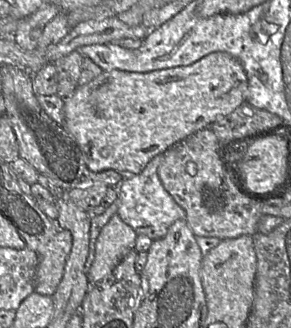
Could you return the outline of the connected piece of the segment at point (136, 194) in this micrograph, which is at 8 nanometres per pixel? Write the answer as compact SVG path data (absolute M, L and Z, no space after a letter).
M163 153L154 156L139 174L123 174L124 178L116 186L117 199L111 203L103 213L91 217L90 223L90 250L85 267L89 270L95 254L95 243L100 231L116 213L129 226L134 229L148 225L161 225L169 227L176 220L185 220L184 209L176 203L173 197L166 191L158 175L158 167L163 159Z

